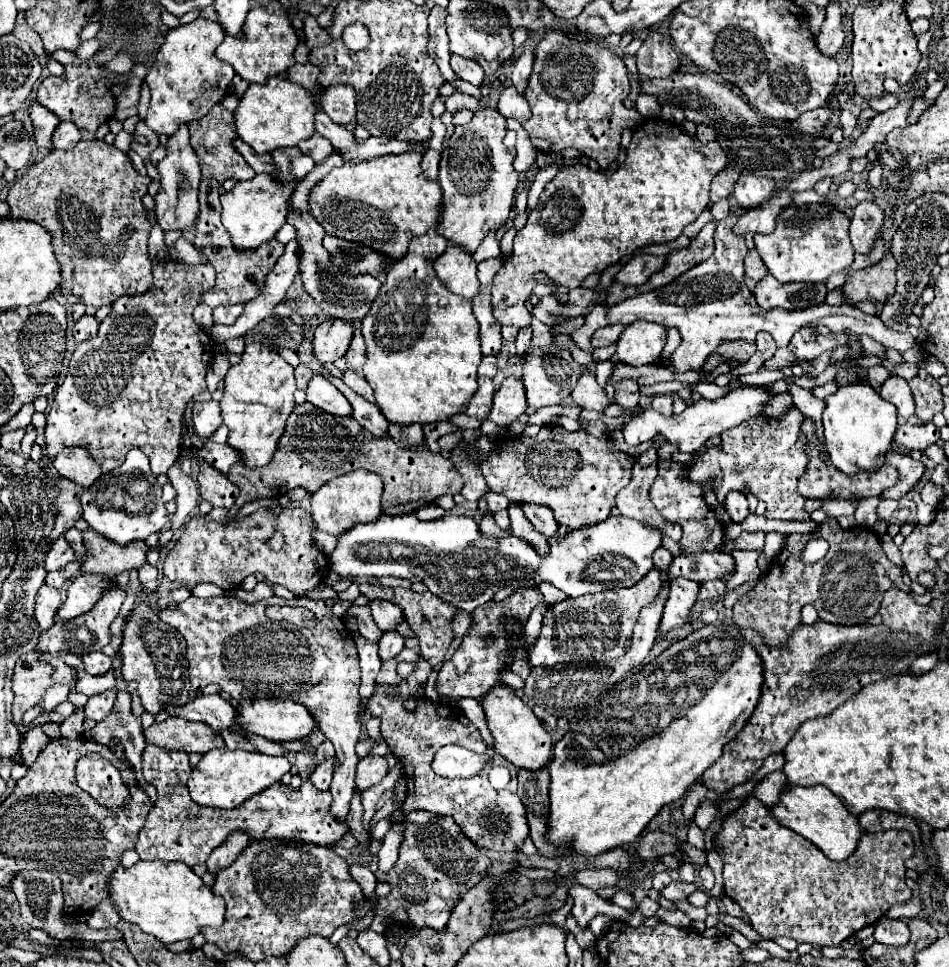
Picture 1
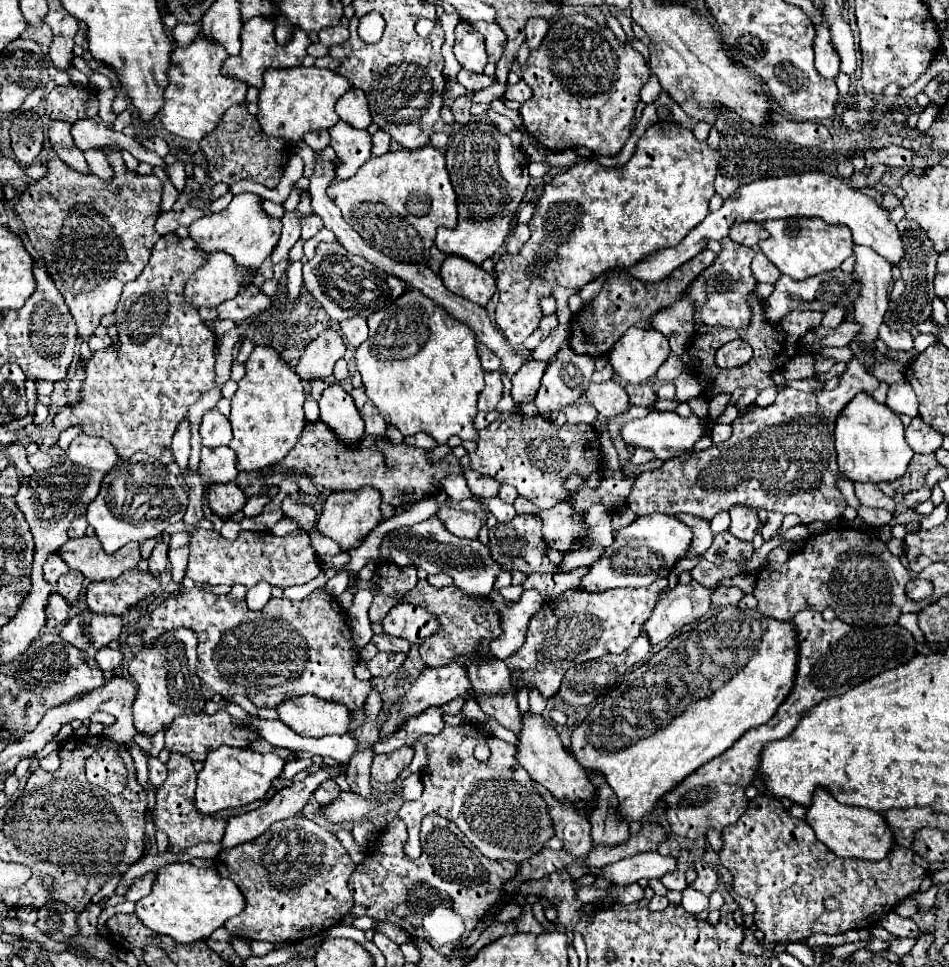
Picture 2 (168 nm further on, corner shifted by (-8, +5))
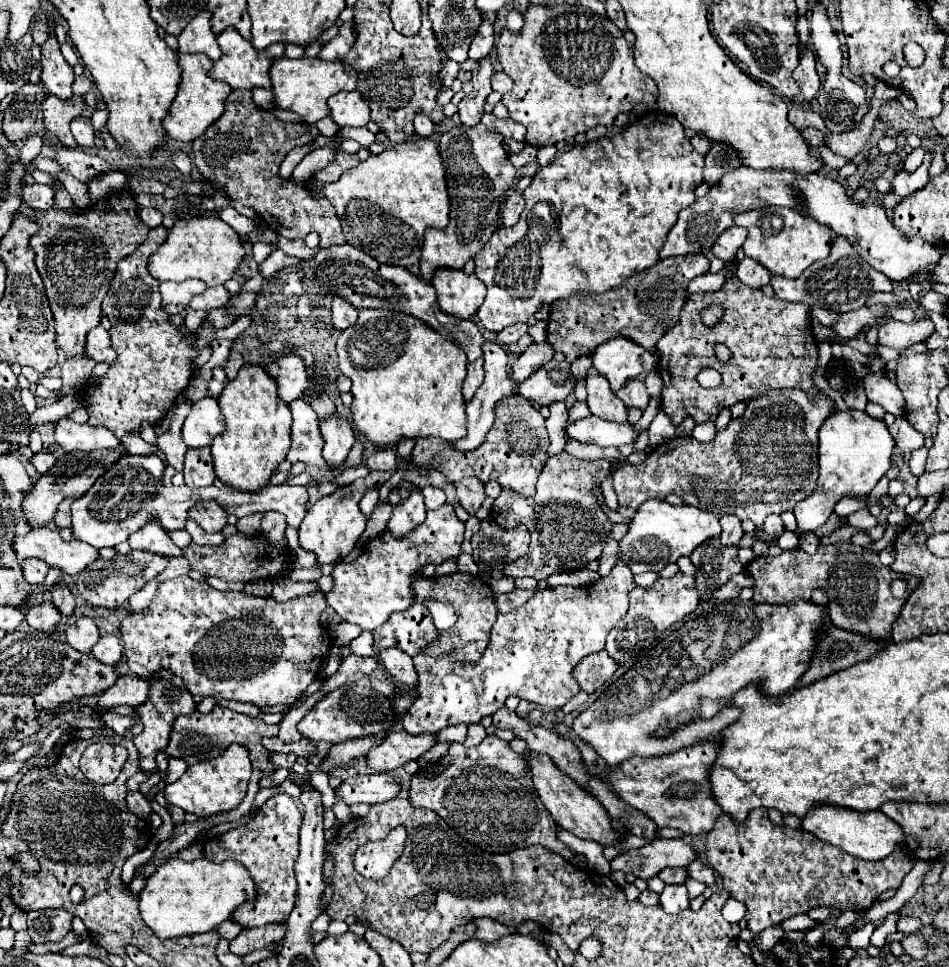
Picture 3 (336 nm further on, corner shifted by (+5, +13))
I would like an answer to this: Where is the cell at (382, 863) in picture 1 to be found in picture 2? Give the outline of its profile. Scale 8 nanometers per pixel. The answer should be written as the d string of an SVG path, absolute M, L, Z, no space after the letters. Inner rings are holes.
M474 724L446 726L436 736L422 736L420 742L428 748L428 764L420 772L424 792L418 800L404 802L398 816L408 826L408 842L404 854L416 860L420 852L420 822L426 814L436 812L452 820L460 832L490 860L514 860L524 862L538 854L544 844L554 836L552 818L548 818L548 806L534 788L532 778L516 762L516 748L498 740L482 738L482 732ZM486 740L492 754L486 762L474 758L474 746ZM456 760L456 764L452 764Z

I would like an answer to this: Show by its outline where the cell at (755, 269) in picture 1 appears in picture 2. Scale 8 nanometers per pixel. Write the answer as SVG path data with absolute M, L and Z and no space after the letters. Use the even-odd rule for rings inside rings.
M758 252L752 260L752 272L754 272L754 278L758 282L768 282L768 284L776 284L776 280L782 276L780 270L762 254Z

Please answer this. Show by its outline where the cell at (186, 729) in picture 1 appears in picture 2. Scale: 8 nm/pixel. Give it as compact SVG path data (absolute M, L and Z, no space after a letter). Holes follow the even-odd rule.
M220 710L216 714L196 714L196 716L178 716L174 718L172 726L166 730L166 748L170 752L178 752L188 756L194 762L204 762L206 756L220 748L220 746L236 746L236 748L248 748L252 742L256 742L256 734L252 730L244 730L244 726L236 726L236 718L232 718L226 710Z

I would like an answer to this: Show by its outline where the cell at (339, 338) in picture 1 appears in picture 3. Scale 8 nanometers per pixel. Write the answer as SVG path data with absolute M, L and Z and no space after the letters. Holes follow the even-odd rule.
M295 352L279 356L273 364L267 366L267 372L277 378L279 398L283 398L283 402L301 398L301 394L309 386L309 368L305 366L303 356Z

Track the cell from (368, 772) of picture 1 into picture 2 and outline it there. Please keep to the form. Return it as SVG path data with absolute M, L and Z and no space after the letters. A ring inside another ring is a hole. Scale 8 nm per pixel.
M404 746L400 750L394 750L390 754L378 754L374 756L372 762L372 780L376 782L394 782L404 768L408 768L408 764L414 758L414 748Z

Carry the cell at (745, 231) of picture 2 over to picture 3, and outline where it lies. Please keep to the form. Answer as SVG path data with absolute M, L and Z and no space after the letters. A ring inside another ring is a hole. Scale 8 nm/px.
M731 226L715 240L711 252L721 260L729 260L735 256L737 248L745 242L745 238L747 238L747 230L743 226Z

